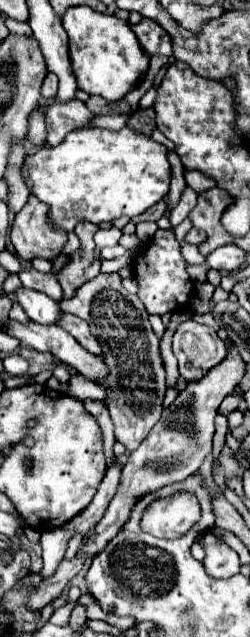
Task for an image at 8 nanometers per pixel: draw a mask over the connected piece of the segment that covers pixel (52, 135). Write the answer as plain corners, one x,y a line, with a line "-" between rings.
69,101
69,103
55,103
49,107
43,107
47,115
47,143
51,147
59,145
63,137
73,131
89,125
93,119
93,113
85,107
85,103

